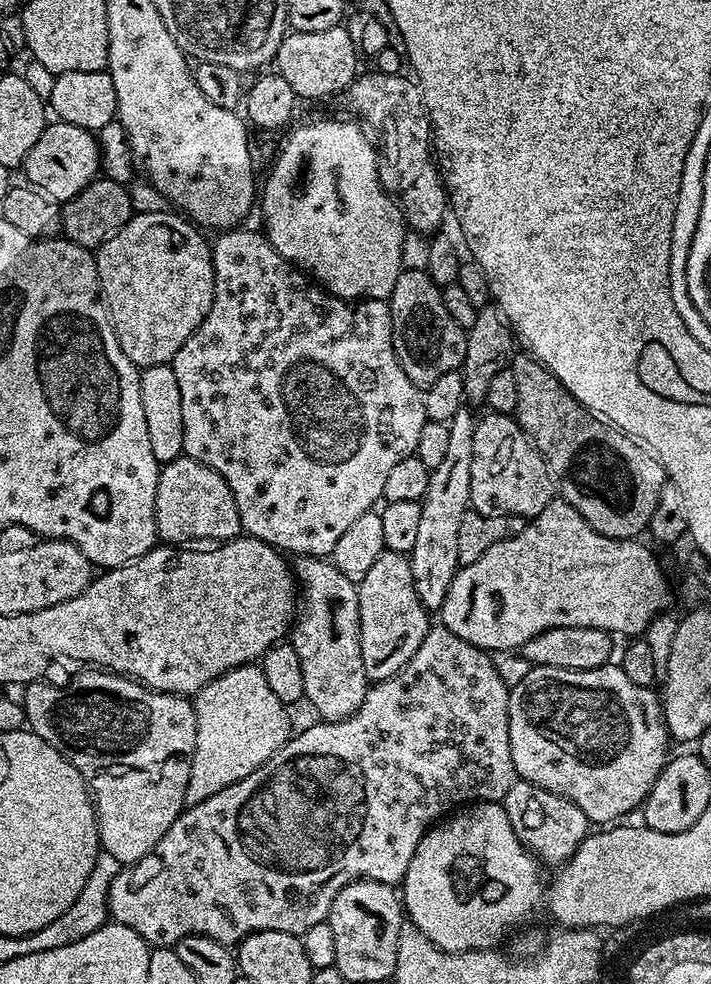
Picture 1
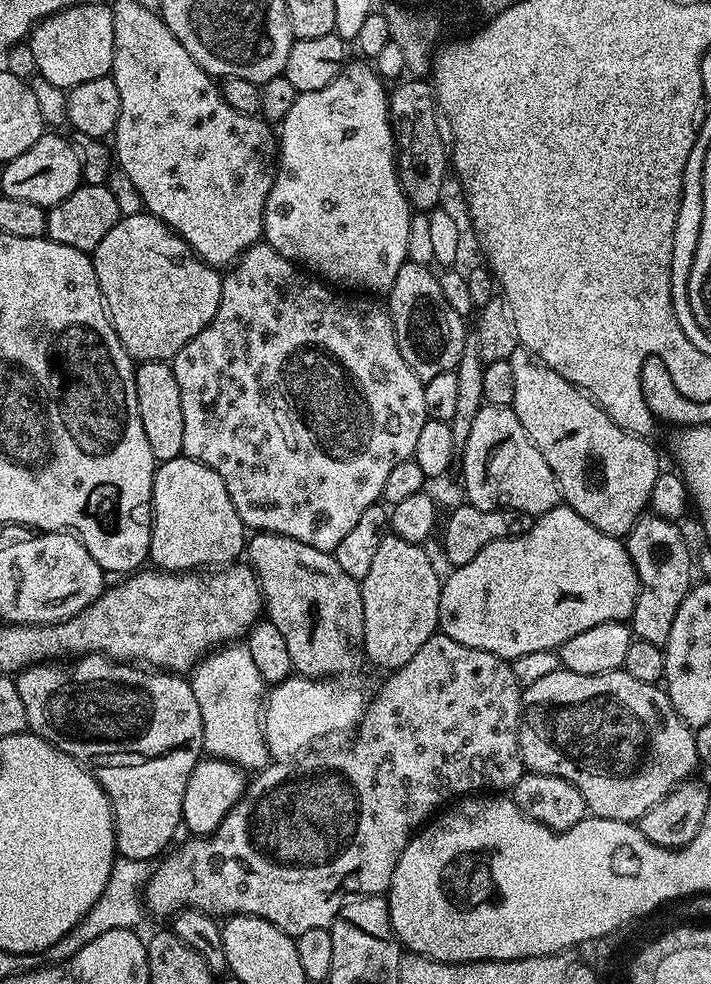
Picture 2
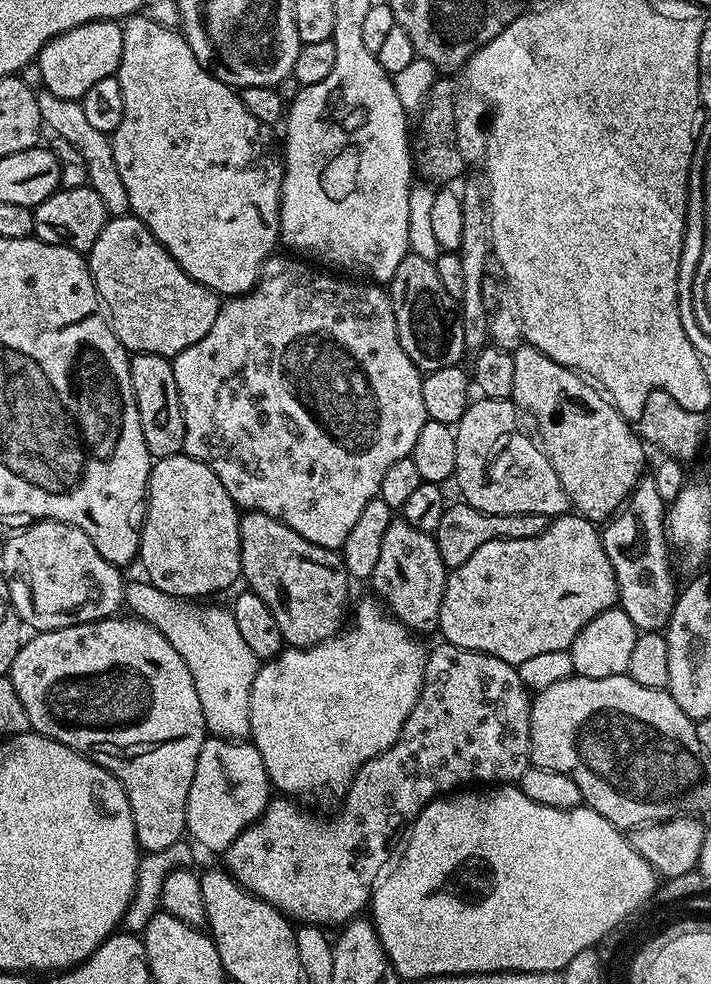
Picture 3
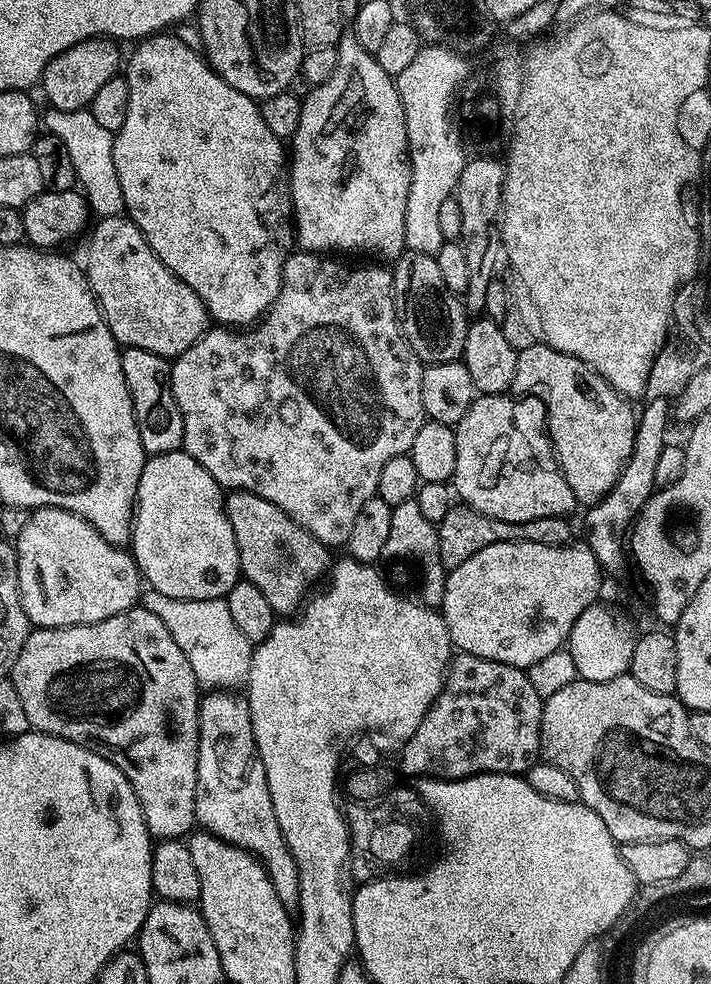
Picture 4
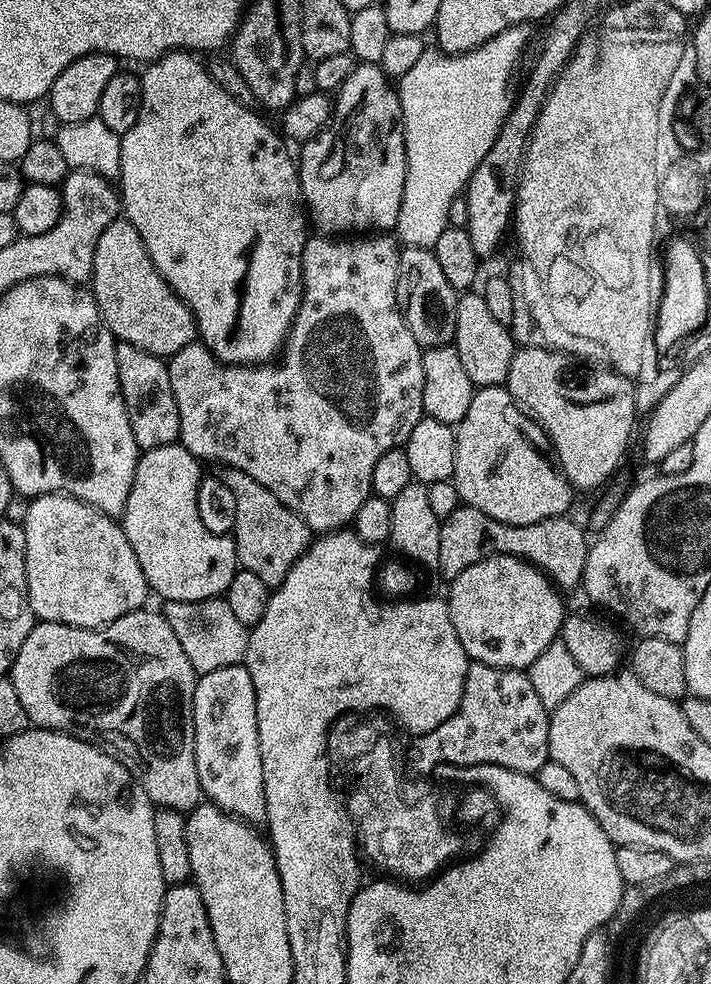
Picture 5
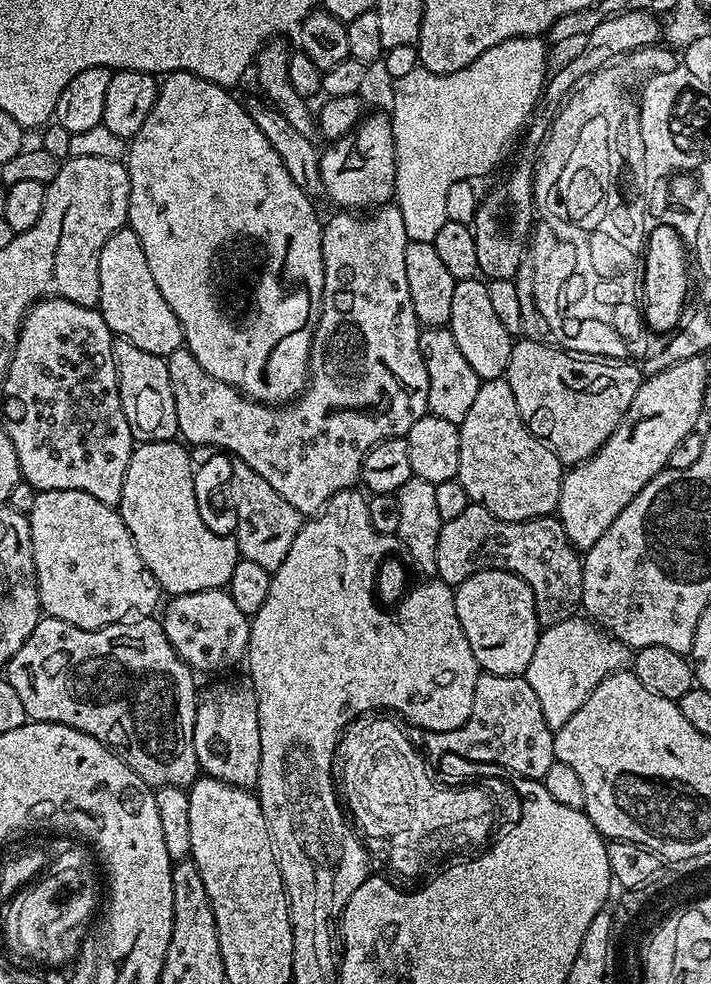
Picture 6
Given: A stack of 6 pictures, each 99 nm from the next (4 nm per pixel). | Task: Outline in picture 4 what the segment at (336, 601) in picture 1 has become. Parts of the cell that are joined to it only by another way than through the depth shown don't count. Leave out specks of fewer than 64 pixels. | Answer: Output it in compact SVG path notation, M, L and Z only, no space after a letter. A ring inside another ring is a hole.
M229 491L224 496L224 511L234 526L243 579L262 590L266 602L270 602L276 613L295 613L303 605L310 589L327 577L334 563L333 553L325 544L318 542L318 538L302 530L294 518L278 510L274 502L266 502L266 498L258 498L258 494L253 492Z

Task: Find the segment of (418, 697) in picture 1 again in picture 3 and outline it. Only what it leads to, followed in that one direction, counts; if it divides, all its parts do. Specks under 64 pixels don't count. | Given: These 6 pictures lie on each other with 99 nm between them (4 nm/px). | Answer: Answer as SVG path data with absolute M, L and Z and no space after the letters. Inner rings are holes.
M440 642L436 649L431 649L428 652L428 661L424 667L424 689L420 691L420 697L414 706L414 710L410 710L410 716L406 718L406 722L402 726L402 734L393 744L387 745L383 752L379 752L373 760L363 764L359 772L351 777L350 783L347 785L347 788L349 787L348 793L344 796L344 805L341 806L340 813L333 820L324 821L319 820L316 816L311 816L308 812L303 812L296 805L299 803L295 799L269 799L261 816L248 828L242 829L233 844L223 853L223 867L228 875L236 879L245 890L257 896L260 900L264 900L270 906L274 906L279 912L283 912L285 916L299 922L301 925L327 926L326 924L336 924L335 926L340 926L353 918L359 917L363 913L360 911L363 908L365 911L369 907L372 899L372 890L376 887L382 873L385 871L384 863L388 860L388 843L392 840L392 831L403 820L405 822L415 820L417 814L431 800L437 799L441 794L452 794L465 786L475 785L472 784L475 780L480 783L477 784L480 786L499 786L519 782L522 774L526 774L526 770L530 767L530 757L532 755L532 747L530 746L531 709L530 693L524 687L520 675L516 673L516 665L502 662L502 658L494 658L485 652L475 652L474 650L459 648L447 642Z

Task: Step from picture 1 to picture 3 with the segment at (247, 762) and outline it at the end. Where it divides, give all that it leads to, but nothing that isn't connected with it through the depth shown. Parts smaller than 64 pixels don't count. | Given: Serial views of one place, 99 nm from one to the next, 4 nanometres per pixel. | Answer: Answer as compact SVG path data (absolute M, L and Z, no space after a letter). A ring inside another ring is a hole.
M143 579L125 583L124 604L137 620L155 624L158 631L182 654L202 702L204 724L213 737L243 741L250 733L250 690L258 661L254 650L242 639L234 614L227 607L199 608L196 602L181 602L177 597L158 590Z

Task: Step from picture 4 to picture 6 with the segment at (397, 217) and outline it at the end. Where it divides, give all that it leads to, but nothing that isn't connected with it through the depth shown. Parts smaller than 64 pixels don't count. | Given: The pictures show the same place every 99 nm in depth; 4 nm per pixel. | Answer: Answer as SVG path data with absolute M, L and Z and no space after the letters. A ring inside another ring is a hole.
M365 115L360 123L342 138L331 141L328 149L320 152L320 186L340 210L372 210L389 203L396 190L396 143L392 133L392 121L387 115Z

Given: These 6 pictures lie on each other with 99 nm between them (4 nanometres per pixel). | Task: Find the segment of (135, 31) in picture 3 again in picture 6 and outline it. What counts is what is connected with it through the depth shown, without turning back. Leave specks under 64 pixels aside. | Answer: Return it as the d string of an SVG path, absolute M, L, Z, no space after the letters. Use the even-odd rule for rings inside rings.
M170 72L159 81L154 106L150 110L146 122L142 122L142 130L138 130L138 134L132 137L126 148L126 163L128 165L128 177L130 178L127 227L131 228L134 234L138 234L138 242L146 254L146 263L150 265L150 274L154 274L154 282L158 286L158 290L162 290L162 298L166 298L170 310L174 310L174 314L178 314L178 322L184 331L184 343L188 352L194 354L198 366L202 366L202 370L206 370L206 374L234 386L239 392L249 396L251 400L257 400L259 404L279 406L287 404L289 400L295 400L304 391L305 384L308 383L308 355L312 345L312 335L320 317L320 303L324 297L324 267L322 266L322 238L320 237L322 220L316 217L316 208L312 205L313 197L302 191L298 182L294 182L294 178L290 178L286 166L282 166L282 158L278 158L274 146L270 146L270 142L266 142L266 134L262 134L262 130L258 130L254 118L250 118L250 114L246 114L243 103L239 99L235 100L228 92L231 91L225 85L215 84L206 78L198 78L198 74L190 74L189 72Z

